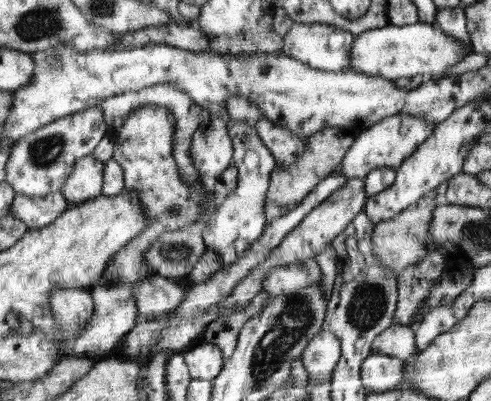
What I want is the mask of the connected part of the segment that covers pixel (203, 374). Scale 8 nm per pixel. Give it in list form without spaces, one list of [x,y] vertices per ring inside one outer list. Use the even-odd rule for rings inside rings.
[[[200,341],[182,354],[193,380],[214,381],[224,367],[224,353],[212,343]]]

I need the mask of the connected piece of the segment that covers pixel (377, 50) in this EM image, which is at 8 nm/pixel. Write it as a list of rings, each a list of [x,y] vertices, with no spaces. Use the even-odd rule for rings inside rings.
[[[419,22],[407,26],[388,25],[385,28],[376,28],[362,32],[352,41],[349,52],[351,70],[392,80],[416,75],[438,77],[473,52],[472,46],[463,46],[461,40],[444,33],[435,23],[430,25]]]

